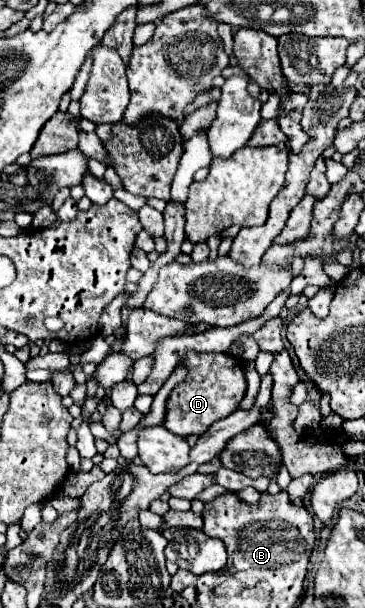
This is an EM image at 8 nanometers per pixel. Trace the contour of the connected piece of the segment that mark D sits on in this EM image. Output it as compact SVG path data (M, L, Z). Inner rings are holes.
M188 353L188 357L182 359L184 365L202 365L202 377L188 377L180 385L174 387L174 391L168 397L166 405L166 429L170 429L176 435L188 437L188 435L202 435L206 429L218 421L234 413L244 399L246 393L246 379L242 363L232 357L230 353Z

